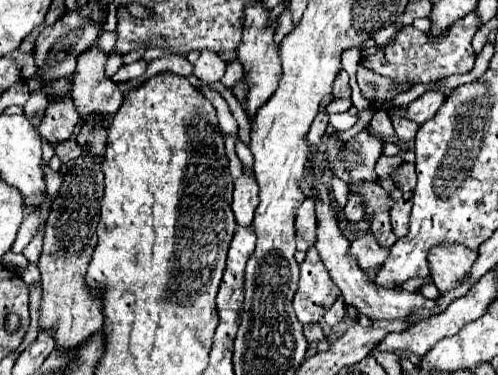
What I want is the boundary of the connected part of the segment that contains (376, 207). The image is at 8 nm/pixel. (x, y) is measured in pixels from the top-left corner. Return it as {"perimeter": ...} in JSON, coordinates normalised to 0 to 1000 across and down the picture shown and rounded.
{"perimeter":[[[759,483],[723,488],[715,499],[703,499],[703,509],[723,515],[735,531],[735,568],[747,573],[743,621],[759,637],[767,659],[787,659],[795,648],[795,627],[783,605],[783,552],[791,536],[783,531],[783,515],[775,515]]]}

